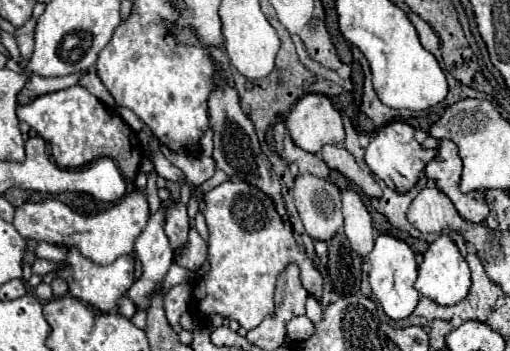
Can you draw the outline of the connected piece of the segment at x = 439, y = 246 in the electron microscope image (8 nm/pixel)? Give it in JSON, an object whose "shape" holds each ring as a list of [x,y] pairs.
{"shape":[[[440,235],[434,243],[430,243],[428,251],[424,253],[424,259],[418,269],[418,279],[416,279],[416,289],[420,295],[430,297],[432,301],[440,305],[456,305],[462,301],[470,289],[470,267],[462,253],[458,251],[456,243],[452,241],[450,235]]]}

